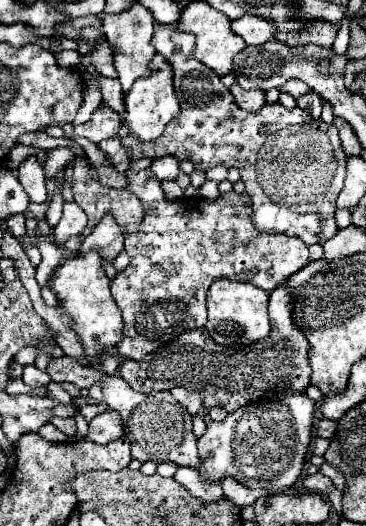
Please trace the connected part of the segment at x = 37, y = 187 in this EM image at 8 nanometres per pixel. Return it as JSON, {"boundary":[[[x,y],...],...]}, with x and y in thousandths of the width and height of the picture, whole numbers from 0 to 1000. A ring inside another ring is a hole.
{"boundary":[[[79,295],[57,314],[52,314],[52,348],[74,363],[79,378],[90,386],[123,386],[128,378],[128,359],[123,359],[123,337],[117,337],[117,317],[101,306],[96,295]]]}

